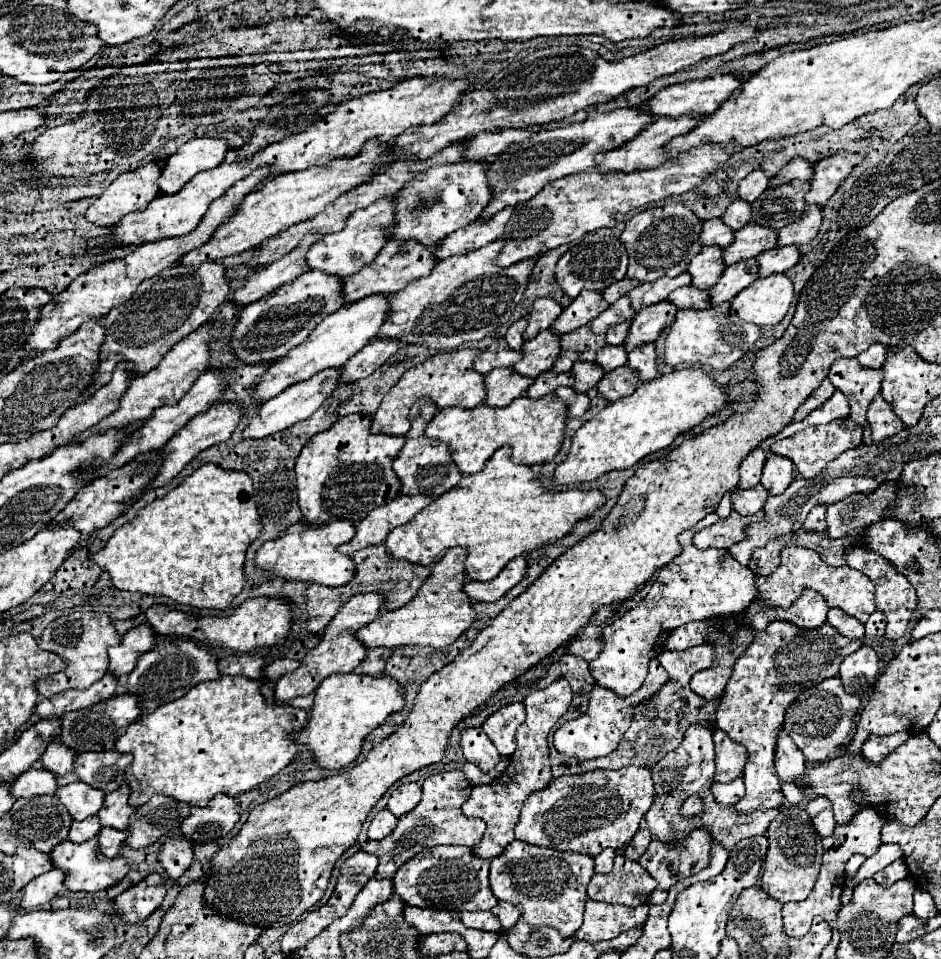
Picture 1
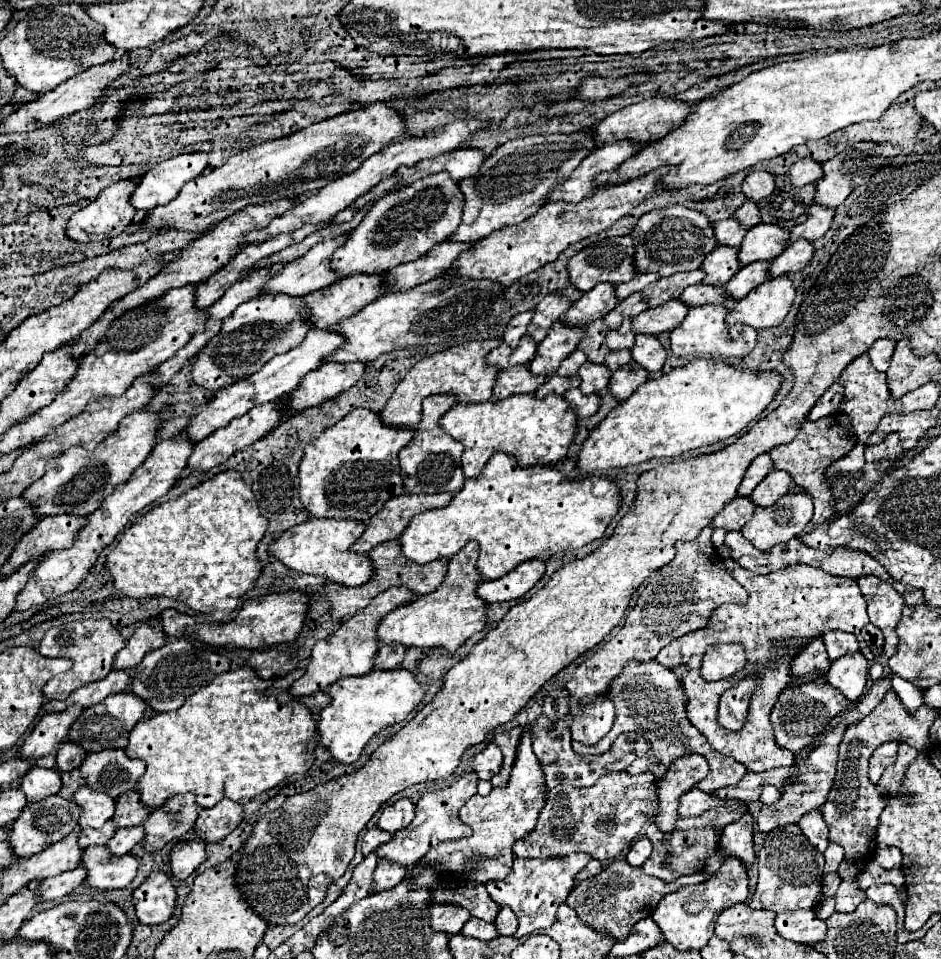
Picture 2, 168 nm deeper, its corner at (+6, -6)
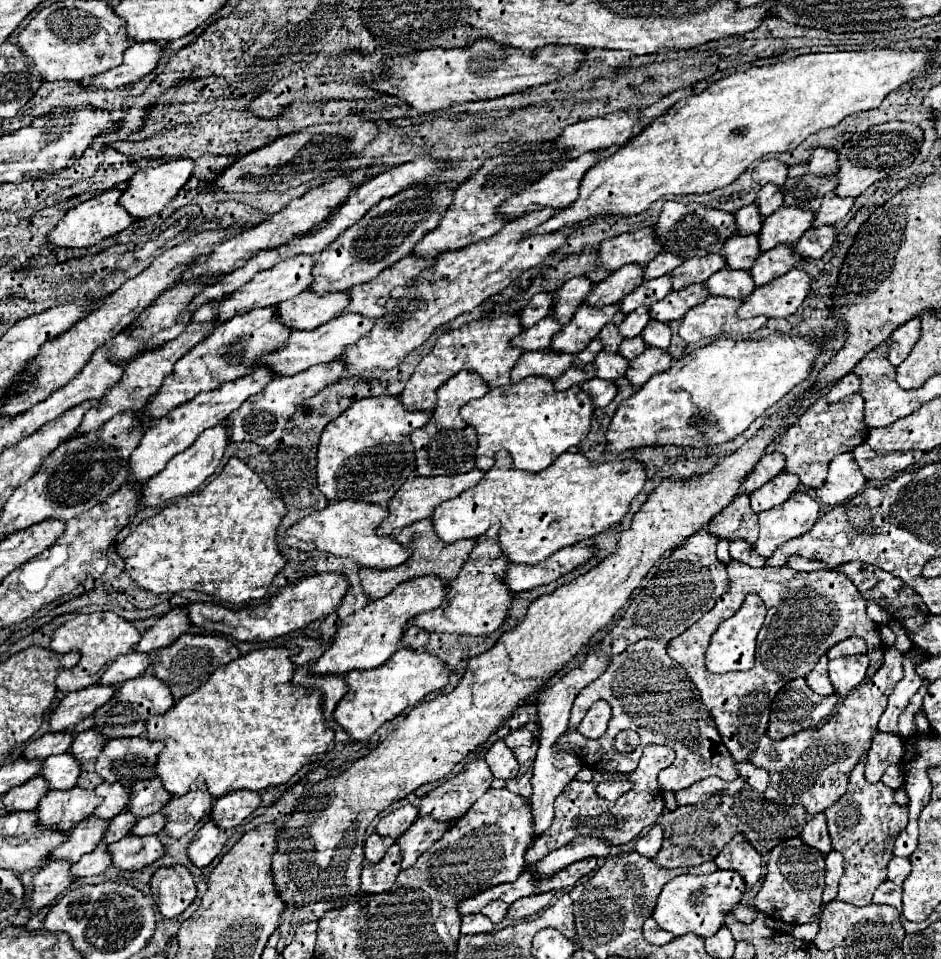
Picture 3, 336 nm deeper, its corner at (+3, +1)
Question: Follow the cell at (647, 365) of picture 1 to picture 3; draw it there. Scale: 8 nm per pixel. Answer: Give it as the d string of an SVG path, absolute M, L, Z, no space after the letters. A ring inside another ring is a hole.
M651 320L641 336L643 336L647 346L655 346L655 348L667 350L669 348L669 340L671 340L671 330L669 330L667 324Z

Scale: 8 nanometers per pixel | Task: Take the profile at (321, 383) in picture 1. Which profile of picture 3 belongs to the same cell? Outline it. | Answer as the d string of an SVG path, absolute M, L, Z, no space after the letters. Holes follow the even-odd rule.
M225 422L205 430L195 442L193 446L189 446L185 452L177 454L175 458L171 458L165 466L165 470L161 470L159 474L155 474L149 482L145 482L145 486L141 488L141 508L157 508L163 502L175 498L175 496L187 496L191 492L195 492L219 466L219 460L225 454L225 448L229 446L227 440L227 426Z

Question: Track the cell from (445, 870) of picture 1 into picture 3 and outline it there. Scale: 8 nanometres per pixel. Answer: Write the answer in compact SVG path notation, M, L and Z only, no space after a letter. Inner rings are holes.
M493 900L491 904L487 904L487 906L481 910L481 914L485 914L493 924L499 924L499 922L505 918L507 910L509 910L509 904L505 904L505 902L501 902L501 900Z

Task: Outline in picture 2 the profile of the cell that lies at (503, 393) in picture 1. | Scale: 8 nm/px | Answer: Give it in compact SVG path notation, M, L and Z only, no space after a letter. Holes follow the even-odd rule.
M526 365L508 367L498 373L492 395L494 399L504 399L504 397L518 395L518 393L534 393L536 387L542 385L544 381L546 377L534 377Z

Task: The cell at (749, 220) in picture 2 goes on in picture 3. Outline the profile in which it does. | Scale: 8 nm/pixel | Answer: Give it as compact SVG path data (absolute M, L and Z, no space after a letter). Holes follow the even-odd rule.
M763 186L757 198L757 206L763 216L777 212L783 206L783 192L779 186Z

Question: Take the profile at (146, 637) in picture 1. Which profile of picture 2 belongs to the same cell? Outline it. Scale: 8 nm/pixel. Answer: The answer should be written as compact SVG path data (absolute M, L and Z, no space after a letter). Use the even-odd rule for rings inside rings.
M142 625L134 631L134 635L126 641L126 647L116 655L114 659L114 669L124 671L124 669L132 669L136 667L142 657L148 651L160 649L166 643L166 635L162 633L160 625Z

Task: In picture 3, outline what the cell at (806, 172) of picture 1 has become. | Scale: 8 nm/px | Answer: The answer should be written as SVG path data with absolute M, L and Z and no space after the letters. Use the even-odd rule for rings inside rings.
M817 148L809 160L809 170L813 176L829 176L839 170L839 156L833 148Z

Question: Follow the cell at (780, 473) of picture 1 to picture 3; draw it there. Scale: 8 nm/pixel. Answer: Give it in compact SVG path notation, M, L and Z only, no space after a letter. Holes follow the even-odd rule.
M781 472L771 482L767 482L763 488L749 494L753 512L759 514L759 512L765 512L765 510L771 510L771 508L783 504L795 492L797 484L799 484L799 478L795 474Z

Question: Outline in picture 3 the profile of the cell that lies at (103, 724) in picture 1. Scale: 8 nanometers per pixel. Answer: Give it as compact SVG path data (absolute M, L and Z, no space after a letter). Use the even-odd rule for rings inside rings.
M143 674L139 678L127 680L117 694L103 704L93 716L95 716L95 730L109 736L109 738L121 738L121 736L145 736L147 734L147 720L155 714L165 714L175 706L175 698L171 696L171 688L163 684L163 680L155 680L153 674Z

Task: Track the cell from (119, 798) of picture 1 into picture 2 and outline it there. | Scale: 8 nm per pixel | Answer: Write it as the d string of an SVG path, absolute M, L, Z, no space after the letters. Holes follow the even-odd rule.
M128 791L116 799L116 811L112 815L112 823L116 823L118 829L142 825L148 813L150 813L150 809L140 803L138 791Z

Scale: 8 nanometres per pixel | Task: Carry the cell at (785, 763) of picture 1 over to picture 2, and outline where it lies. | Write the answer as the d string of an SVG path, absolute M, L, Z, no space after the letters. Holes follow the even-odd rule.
M726 559L724 565L728 573L744 589L748 589L748 595L750 595L748 603L720 605L718 611L712 613L704 629L692 631L690 635L674 639L666 647L662 647L658 653L658 663L662 663L664 667L686 663L690 667L690 673L682 679L682 687L688 697L688 719L708 739L708 743L716 751L720 751L722 755L734 757L748 771L770 771L776 767L788 767L796 763L794 753L776 747L774 731L770 725L770 709L774 707L780 691L790 681L790 661L808 643L810 637L822 635L832 629L854 633L862 643L860 629L868 625L866 599L860 595L860 587L854 579L828 575L818 567L796 565L796 567L784 567L768 575L756 575L752 571L742 569L738 563L732 563L732 559ZM716 643L740 643L746 651L746 667L742 671L746 675L756 671L762 679L760 687L752 695L748 721L738 733L726 731L716 723L716 709L718 709L720 695L742 679L740 671L732 677L712 681L712 683L700 677L702 657L706 655L708 647Z

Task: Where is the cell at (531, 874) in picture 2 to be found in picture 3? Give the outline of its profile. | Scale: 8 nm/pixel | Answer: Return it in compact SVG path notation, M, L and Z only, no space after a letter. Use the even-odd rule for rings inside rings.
M579 836L571 844L547 854L541 862L527 866L527 870L533 870L537 876L551 876L565 866L583 860L583 858L607 858L611 852L611 844L603 838L593 838L593 836Z

